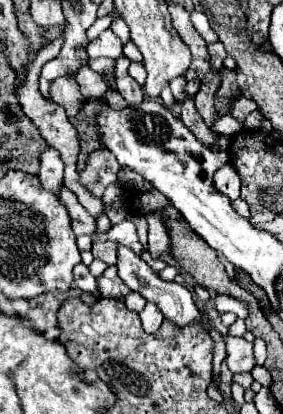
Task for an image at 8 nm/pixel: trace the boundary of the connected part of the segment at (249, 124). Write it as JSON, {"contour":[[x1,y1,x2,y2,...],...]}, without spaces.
{"contour":[[255,109,251,115,247,115,247,119,245,119,243,127,247,127,247,129,255,131,255,129,259,129,259,127,261,127,261,123,263,123,263,121,265,121,265,115,263,115,259,109]]}

